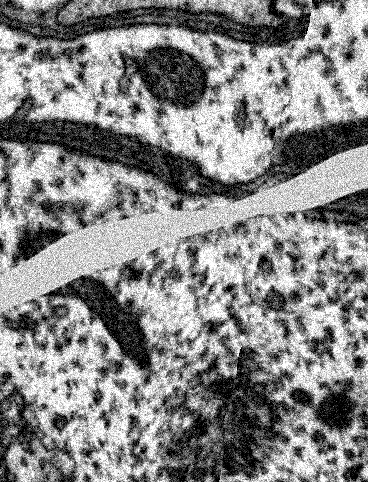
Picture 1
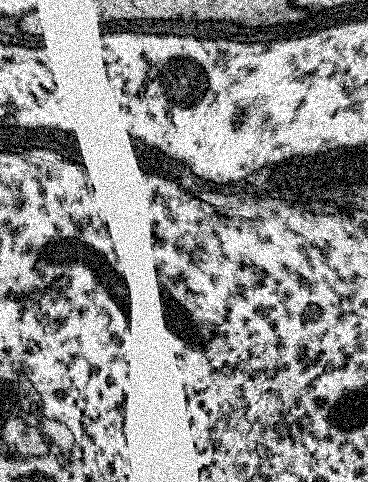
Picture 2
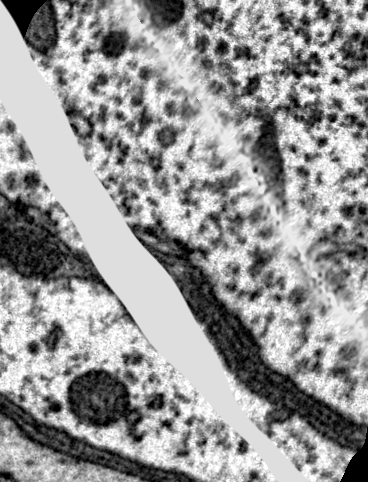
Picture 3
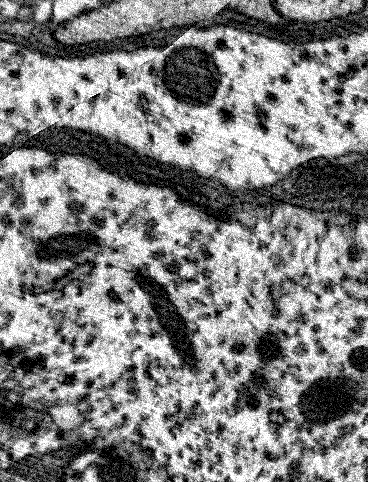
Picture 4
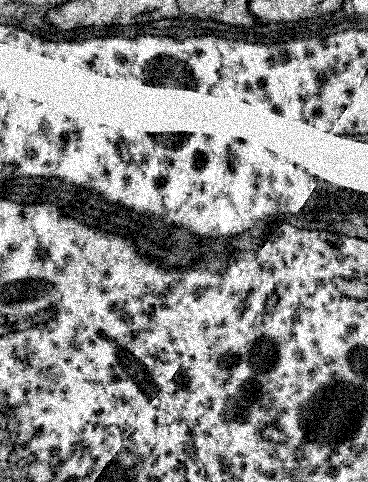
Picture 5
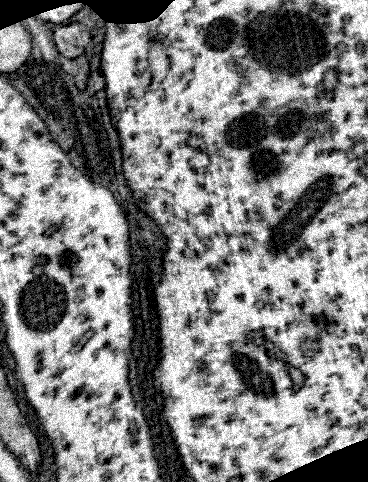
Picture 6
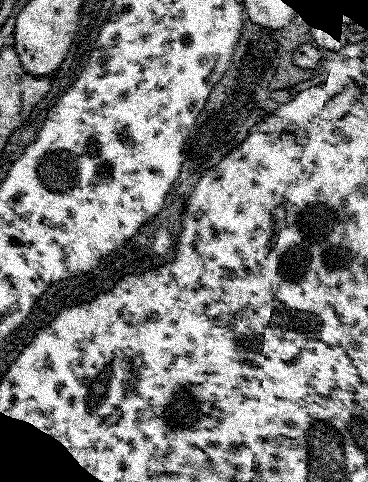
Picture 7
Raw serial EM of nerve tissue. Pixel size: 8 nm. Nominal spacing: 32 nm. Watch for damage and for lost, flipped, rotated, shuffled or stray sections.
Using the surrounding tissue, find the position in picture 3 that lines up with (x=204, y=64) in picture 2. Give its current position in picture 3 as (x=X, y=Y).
(x=67, y=408)

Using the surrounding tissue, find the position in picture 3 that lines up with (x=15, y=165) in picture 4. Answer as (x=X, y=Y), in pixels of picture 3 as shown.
(x=332, y=383)

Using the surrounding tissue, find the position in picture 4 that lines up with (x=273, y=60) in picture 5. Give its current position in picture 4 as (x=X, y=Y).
(x=294, y=58)

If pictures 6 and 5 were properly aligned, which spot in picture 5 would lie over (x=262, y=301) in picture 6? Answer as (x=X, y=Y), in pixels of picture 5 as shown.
(x=83, y=330)

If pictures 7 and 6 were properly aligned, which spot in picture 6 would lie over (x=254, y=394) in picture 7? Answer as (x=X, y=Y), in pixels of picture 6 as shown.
(x=336, y=264)

